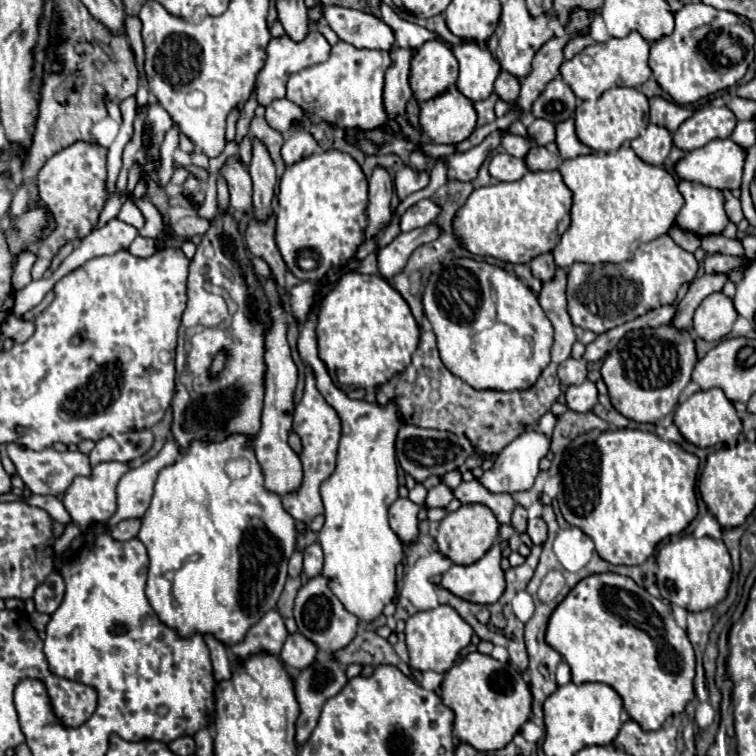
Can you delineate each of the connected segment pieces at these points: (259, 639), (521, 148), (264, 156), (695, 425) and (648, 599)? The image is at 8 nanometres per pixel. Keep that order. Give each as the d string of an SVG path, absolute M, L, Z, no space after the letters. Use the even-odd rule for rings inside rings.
M272 609L248 629L248 635L240 643L232 645L232 651L236 657L246 657L258 651L268 651L272 655L278 655L286 637L288 631L284 627L284 619L276 609Z
M504 135L502 147L506 153L510 153L514 157L524 157L530 151L530 141L526 137L520 137L520 135Z
M254 139L254 151L252 151L252 161L248 165L248 171L254 183L252 215L256 217L258 223L264 223L270 215L270 203L274 197L274 185L276 185L276 169L266 147L258 139Z
M708 389L696 391L686 401L682 401L674 411L674 425L680 429L682 437L696 447L712 447L716 443L734 443L742 433L742 421L736 415L734 405L726 399L724 391Z
M598 573L582 579L566 599L556 607L548 621L546 641L554 647L572 669L572 681L580 683L606 683L622 697L628 715L646 731L660 729L664 719L682 713L686 703L694 699L694 651L688 635L678 627L672 609L648 595L646 589L636 585L630 577L616 573Z

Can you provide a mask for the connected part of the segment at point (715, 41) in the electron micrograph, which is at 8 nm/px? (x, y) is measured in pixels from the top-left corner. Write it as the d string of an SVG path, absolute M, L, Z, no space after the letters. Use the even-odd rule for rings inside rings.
M704 3L684 5L676 13L674 33L664 39L658 39L650 47L652 75L678 105L692 105L710 93L736 85L746 75L746 69L752 63L752 59L754 59L752 29L736 13L718 11ZM724 31L738 39L736 47L724 47L720 43L720 37L724 37Z

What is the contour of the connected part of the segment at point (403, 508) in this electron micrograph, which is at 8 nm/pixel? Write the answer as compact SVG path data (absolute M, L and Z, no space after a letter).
M398 497L390 509L388 509L388 517L390 517L390 527L394 529L394 533L402 539L402 541L414 541L418 535L418 515L420 507L416 503L412 503L410 499L402 499Z

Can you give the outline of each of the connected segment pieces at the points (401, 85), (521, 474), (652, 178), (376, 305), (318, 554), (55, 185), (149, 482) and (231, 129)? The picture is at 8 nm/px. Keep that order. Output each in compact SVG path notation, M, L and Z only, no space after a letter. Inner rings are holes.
M390 49L392 65L386 71L386 85L384 85L384 107L390 117L404 113L406 101L412 97L410 89L410 61L414 51L412 49Z
M536 429L524 431L524 435L520 435L520 439L514 439L508 447L504 447L504 451L500 451L500 455L494 461L494 467L480 477L480 483L492 493L516 493L516 491L530 489L540 471L538 463L542 457L546 457L548 451L550 451L548 435L544 435Z
M622 145L616 153L592 153L564 161L560 167L566 187L572 191L570 227L562 235L560 243L552 249L554 263L558 267L570 267L576 261L584 263L620 263L632 259L638 245L658 239L674 225L678 211L684 205L684 197L678 191L678 183L670 171L662 165L644 163L630 145Z
M350 271L346 275L340 277L340 281L336 283L336 287L324 297L322 305L320 305L320 313L318 313L318 327L316 327L316 335L318 335L318 351L320 351L320 359L326 363L328 371L332 377L338 379L340 385L356 385L356 387L362 387L362 389L370 389L370 387L378 387L378 385L384 385L388 379L392 379L396 373L402 373L408 365L410 365L410 357L412 353L416 351L418 347L418 337L420 337L420 331L418 331L418 323L408 307L408 303L404 301L404 297L382 277L382 275L362 275L362 273L356 273L356 271Z
M312 543L304 549L304 573L308 577L316 577L322 573L324 567L324 555L322 555L322 547L318 543Z
M74 143L72 147L56 153L52 159L46 161L38 175L38 189L42 201L48 205L56 219L56 229L50 233L50 237L40 245L38 261L32 267L32 279L42 279L46 269L50 267L52 257L58 253L58 249L76 239L84 239L88 231L96 225L98 213L102 211L108 193L106 193L106 149L100 145L88 145L88 143Z
M168 435L168 441L164 443L162 451L146 461L144 465L130 469L118 483L118 511L114 513L114 517L108 521L108 525L116 525L122 519L132 519L132 517L142 517L150 505L152 499L152 489L156 483L158 473L172 465L178 459L178 445L172 439L172 435Z
M237 108L233 109L227 117L226 120L226 141L232 141L236 134L236 124L239 119L240 113Z

